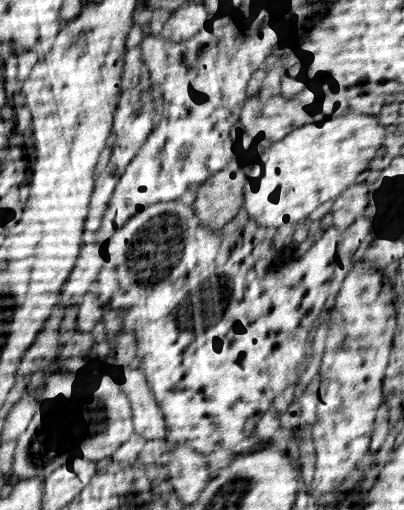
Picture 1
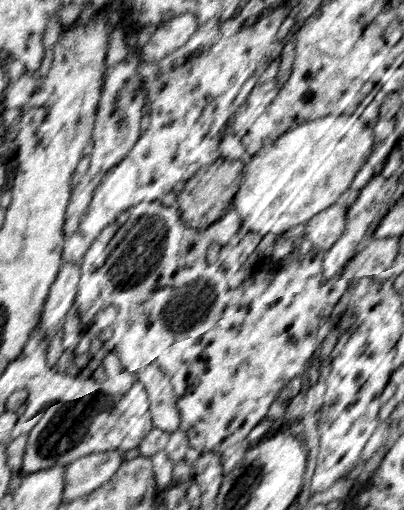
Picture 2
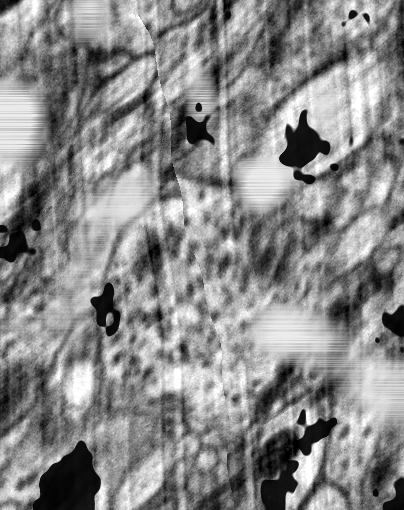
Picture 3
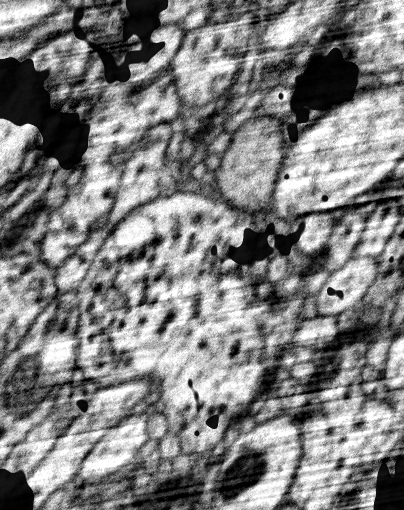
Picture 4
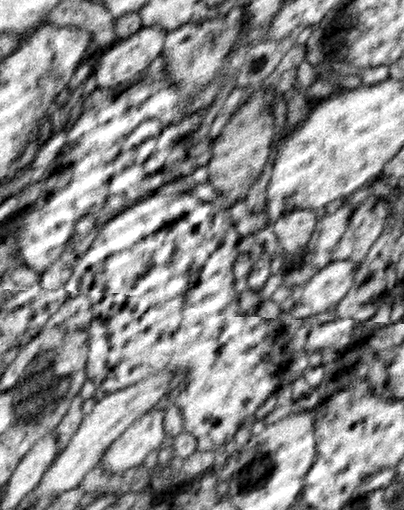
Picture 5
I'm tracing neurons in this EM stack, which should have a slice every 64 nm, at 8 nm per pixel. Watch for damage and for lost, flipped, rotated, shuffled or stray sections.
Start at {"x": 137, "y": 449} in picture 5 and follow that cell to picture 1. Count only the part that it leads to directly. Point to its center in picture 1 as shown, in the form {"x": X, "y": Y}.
{"x": 64, "y": 486}

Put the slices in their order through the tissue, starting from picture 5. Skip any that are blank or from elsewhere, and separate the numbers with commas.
5, 4, 3, 2, 1

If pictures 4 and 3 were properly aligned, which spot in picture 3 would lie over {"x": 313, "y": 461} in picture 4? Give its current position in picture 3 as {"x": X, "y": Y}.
{"x": 341, "y": 434}

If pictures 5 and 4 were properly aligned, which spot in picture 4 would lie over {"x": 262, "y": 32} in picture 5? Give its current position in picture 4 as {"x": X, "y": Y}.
{"x": 275, "y": 34}

